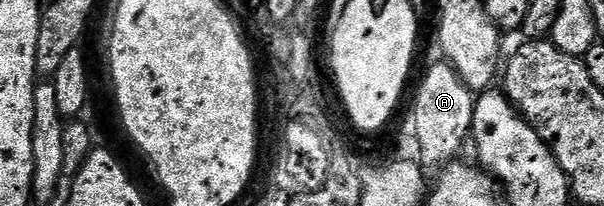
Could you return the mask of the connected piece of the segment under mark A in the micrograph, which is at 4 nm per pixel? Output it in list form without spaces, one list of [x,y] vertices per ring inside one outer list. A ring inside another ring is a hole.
[[[449,63],[434,65],[422,77],[422,86],[414,97],[412,116],[417,124],[416,139],[420,141],[421,164],[445,166],[459,156],[466,137],[471,136],[475,94],[458,78]]]

